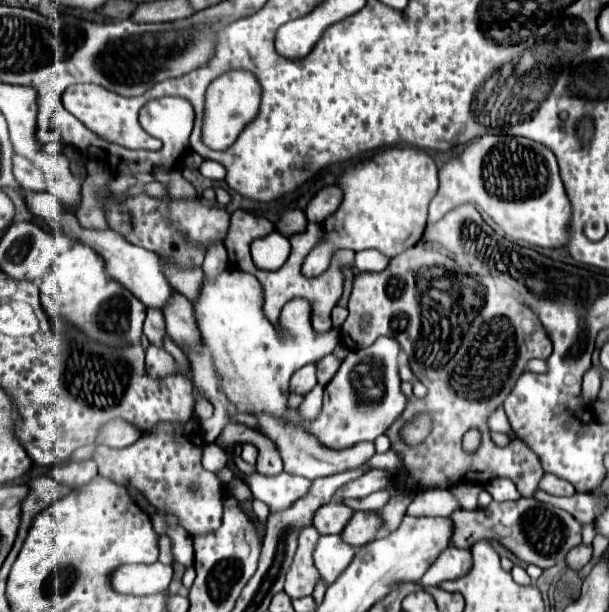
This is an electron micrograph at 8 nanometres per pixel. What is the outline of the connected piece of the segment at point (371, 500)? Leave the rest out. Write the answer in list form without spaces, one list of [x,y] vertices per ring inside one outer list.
[[[381,490],[363,499],[357,498],[357,502],[345,502],[345,504],[353,506],[353,510],[380,510],[389,498],[389,494],[385,490]]]

